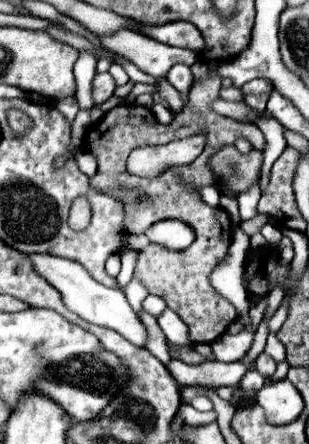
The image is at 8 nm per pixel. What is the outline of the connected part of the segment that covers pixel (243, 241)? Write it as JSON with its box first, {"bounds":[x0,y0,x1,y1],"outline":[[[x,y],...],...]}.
{"bounds":[211,226,249,326],"outline":[[[235,226],[233,242],[225,262],[211,274],[213,288],[227,298],[239,310],[239,320],[247,326],[249,324],[249,294],[243,286],[243,272],[245,272],[245,258],[249,250],[249,236],[243,232],[241,226]]]}

